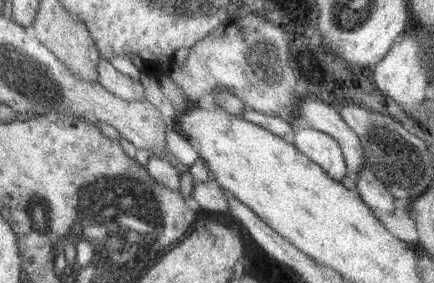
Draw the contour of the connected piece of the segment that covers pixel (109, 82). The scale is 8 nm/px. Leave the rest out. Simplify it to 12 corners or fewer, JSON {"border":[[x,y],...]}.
{"border":[[99,59],[97,81],[126,101],[145,98],[142,83]]}

